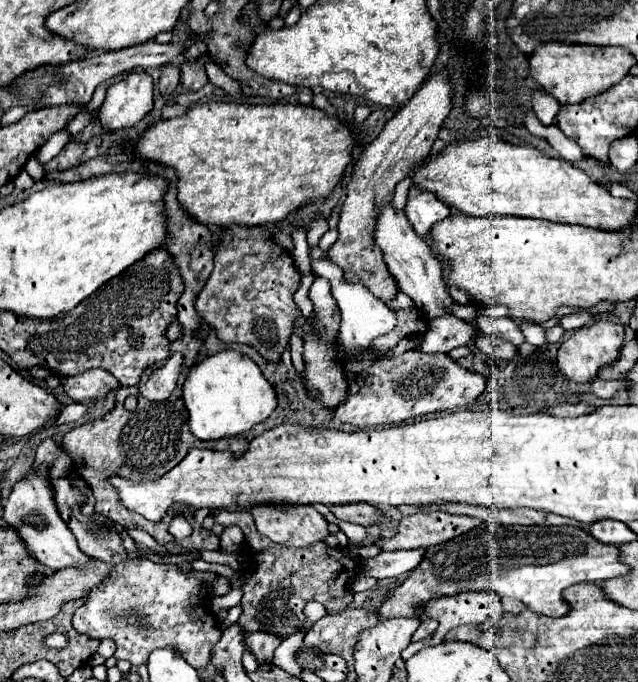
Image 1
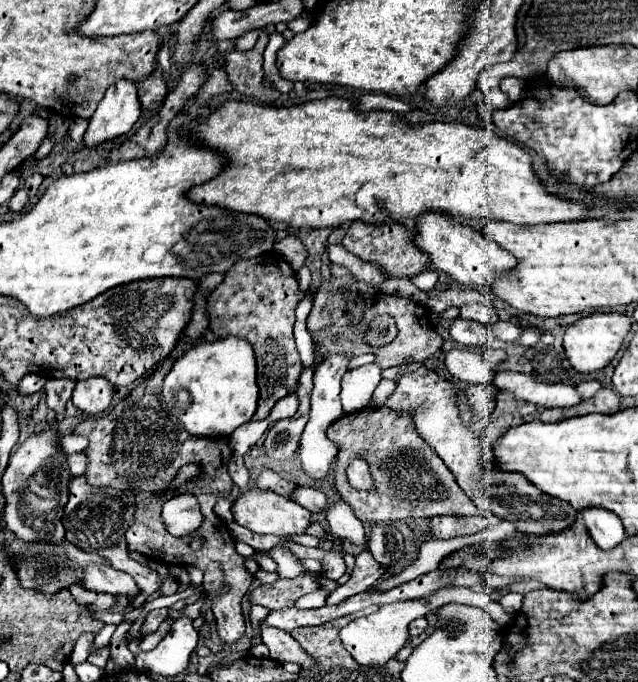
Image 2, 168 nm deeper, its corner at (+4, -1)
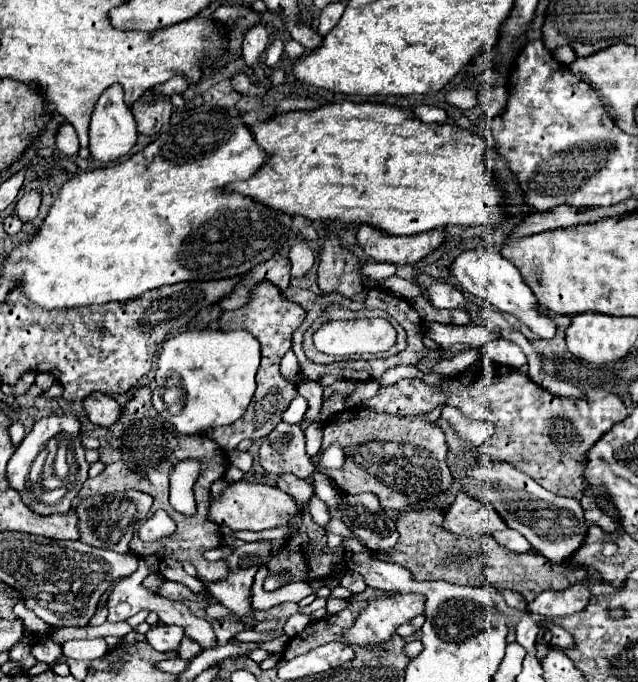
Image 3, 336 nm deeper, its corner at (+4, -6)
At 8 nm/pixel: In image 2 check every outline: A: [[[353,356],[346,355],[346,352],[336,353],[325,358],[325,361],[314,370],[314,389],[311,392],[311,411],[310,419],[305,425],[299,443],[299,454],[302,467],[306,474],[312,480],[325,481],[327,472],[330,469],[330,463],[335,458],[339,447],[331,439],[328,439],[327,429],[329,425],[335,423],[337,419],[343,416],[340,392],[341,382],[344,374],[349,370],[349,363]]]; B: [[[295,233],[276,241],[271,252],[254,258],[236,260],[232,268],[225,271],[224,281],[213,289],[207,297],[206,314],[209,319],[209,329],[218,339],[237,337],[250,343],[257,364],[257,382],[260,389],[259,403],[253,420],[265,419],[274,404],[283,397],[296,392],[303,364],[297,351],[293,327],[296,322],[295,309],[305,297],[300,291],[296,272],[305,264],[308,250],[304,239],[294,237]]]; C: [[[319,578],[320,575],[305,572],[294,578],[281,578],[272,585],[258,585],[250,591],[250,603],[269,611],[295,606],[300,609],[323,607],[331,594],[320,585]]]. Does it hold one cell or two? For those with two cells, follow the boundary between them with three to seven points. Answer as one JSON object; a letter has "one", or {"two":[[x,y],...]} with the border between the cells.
{"A":"one","B":{"two":[[272,251],[277,252],[295,272]]},"C":{"two":[[321,586],[300,596],[295,601],[295,605]]}}

